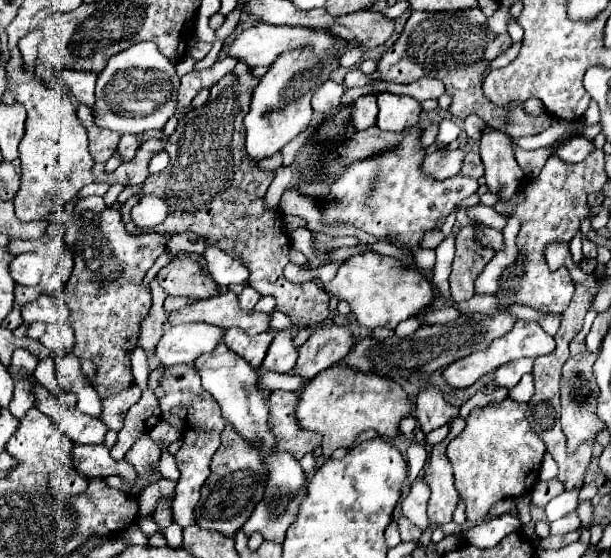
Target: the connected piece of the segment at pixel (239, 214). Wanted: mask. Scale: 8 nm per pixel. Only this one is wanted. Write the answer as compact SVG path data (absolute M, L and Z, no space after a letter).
M238 61L232 73L224 75L216 85L210 87L210 97L206 105L202 105L200 109L192 109L190 113L184 115L184 119L180 119L176 131L166 141L166 153L170 155L170 165L160 173L150 175L142 187L142 195L156 195L168 203L168 217L164 219L164 223L160 223L158 227L150 231L162 233L162 235L192 231L206 237L208 245L214 245L230 253L232 257L240 259L250 271L252 283L248 285L252 285L260 295L272 295L276 299L276 307L284 315L288 315L294 325L316 325L328 317L328 303L316 303L324 297L324 289L318 285L316 289L302 289L302 285L296 285L284 279L283 268L290 261L290 244L288 235L284 231L283 215L278 209L270 209L270 211L264 209L264 203L262 203L266 189L274 179L274 171L260 169L248 159L244 151L242 119L248 113L252 91L258 83L260 83L260 77L252 73L250 65Z

